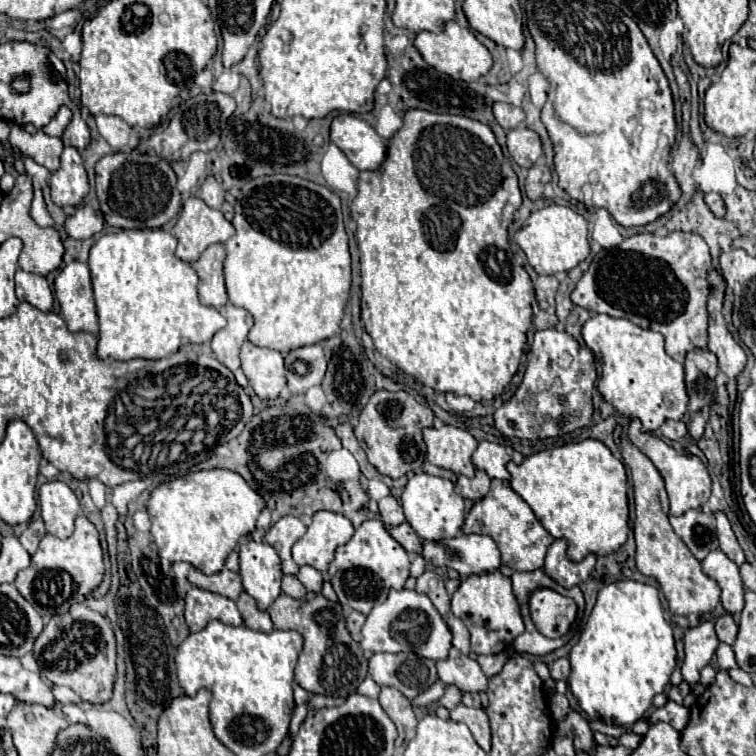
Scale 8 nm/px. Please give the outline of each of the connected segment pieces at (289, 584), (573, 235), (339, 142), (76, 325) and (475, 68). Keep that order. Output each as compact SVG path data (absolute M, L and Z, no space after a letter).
M284 576L282 578L282 592L292 596L292 598L306 596L306 588L300 584L300 580L296 576Z
M552 204L542 210L532 212L514 238L518 246L524 250L530 266L542 276L552 276L556 272L568 272L590 254L588 224L580 214L570 210L568 206Z
M338 114L332 120L330 140L358 170L374 170L386 156L386 146L376 130L352 114Z
M70 262L64 266L54 280L54 294L70 332L98 334L98 310L86 262Z
M450 20L450 24L446 24L446 28L440 34L418 32L414 46L418 48L418 52L422 54L426 64L436 68L438 72L452 76L454 80L464 80L464 82L480 80L482 76L488 74L488 70L492 66L492 54L488 52L488 48L468 28L458 26L458 22L454 22L454 20Z

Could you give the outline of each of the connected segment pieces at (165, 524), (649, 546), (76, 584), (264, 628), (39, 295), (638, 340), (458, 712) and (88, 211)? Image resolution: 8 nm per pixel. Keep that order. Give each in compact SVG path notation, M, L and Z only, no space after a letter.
M214 468L214 470L192 472L160 484L158 488L152 490L146 508L150 512L152 536L158 548L158 556L170 562L188 562L206 574L214 574L224 568L226 556L236 548L238 538L254 530L256 518L264 508L264 500L256 490L248 486L248 482L240 474L232 470Z
M626 438L620 440L620 452L626 468L630 468L632 474L632 484L634 484L634 510L636 510L636 520L634 520L634 538L636 538L636 568L650 576L656 578L660 584L660 590L664 592L670 610L674 614L706 614L712 612L720 600L720 588L718 584L708 578L700 562L692 556L692 552L686 548L686 544L676 536L668 522L668 494L664 488L664 480L656 466L638 450L634 448Z
M78 516L76 530L70 538L60 540L52 534L46 534L40 540L36 554L32 554L32 564L18 572L14 584L18 592L22 592L22 596L30 600L44 618L50 618L58 612L66 612L76 602L84 602L90 592L102 582L102 574L104 562L98 532L88 518Z
M242 592L240 598L236 600L236 606L238 606L238 610L240 610L242 618L244 618L244 624L248 628L258 630L258 632L270 632L270 630L274 630L274 624L270 620L268 612L266 610L260 610L256 606L256 600L250 594Z
M24 270L16 272L16 296L20 302L28 302L42 312L48 312L54 302L46 278Z
M596 314L582 326L586 346L600 356L602 374L598 392L626 418L638 418L644 432L658 430L664 420L682 420L688 406L684 368L664 350L664 336L654 330L642 330L630 320Z
M458 704L454 710L450 710L450 718L454 722L464 722L470 732L474 734L478 746L486 752L490 752L492 742L490 742L490 724L488 724L488 716L482 708L468 708L464 704Z
M78 206L76 214L70 216L64 224L66 232L76 238L76 240L84 240L84 238L92 238L94 234L98 234L104 226L104 218L100 210L94 210L90 206Z

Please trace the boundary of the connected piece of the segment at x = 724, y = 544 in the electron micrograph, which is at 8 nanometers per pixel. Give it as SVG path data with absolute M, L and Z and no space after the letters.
M716 512L716 536L718 536L718 542L720 542L720 550L732 560L736 562L738 566L744 564L744 552L730 528L730 522L728 518L722 514L722 512Z

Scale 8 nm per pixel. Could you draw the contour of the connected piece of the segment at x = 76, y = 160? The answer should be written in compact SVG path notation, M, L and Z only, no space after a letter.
M64 148L62 164L50 178L50 190L58 206L78 206L88 194L88 176L76 148Z

